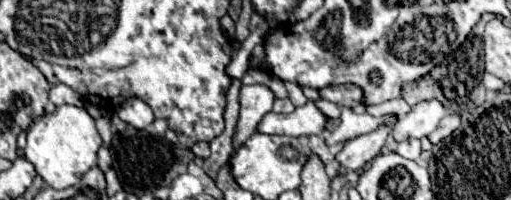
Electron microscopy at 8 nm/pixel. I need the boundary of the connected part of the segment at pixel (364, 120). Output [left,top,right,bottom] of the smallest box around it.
[336,107,398,143]

